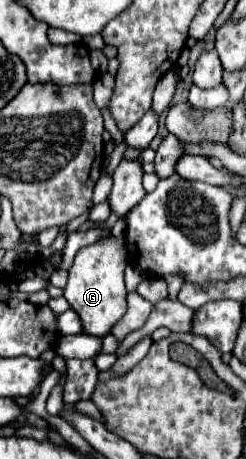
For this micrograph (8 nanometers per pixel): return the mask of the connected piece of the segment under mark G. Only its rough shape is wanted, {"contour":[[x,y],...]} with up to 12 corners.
{"contour":[[126,245],[82,247],[64,297],[84,333],[104,337],[126,313]]}

